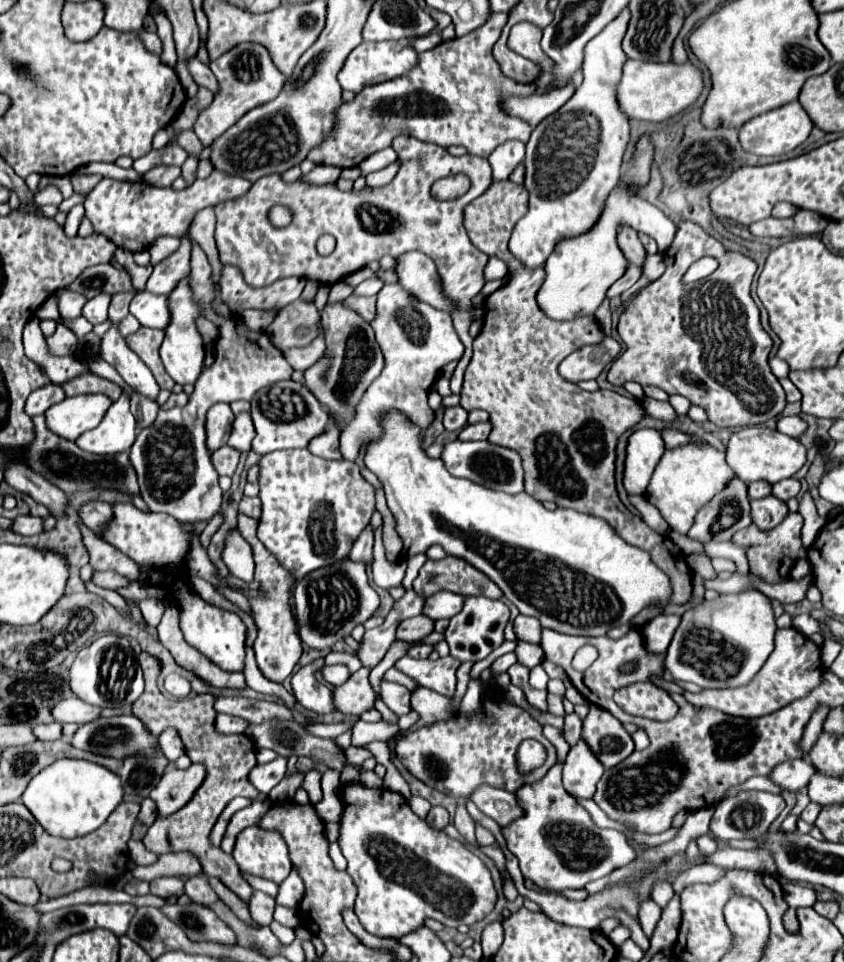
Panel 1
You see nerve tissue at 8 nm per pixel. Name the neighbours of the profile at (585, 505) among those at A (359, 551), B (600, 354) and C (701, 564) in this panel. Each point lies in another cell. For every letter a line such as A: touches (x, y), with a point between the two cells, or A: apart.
A: apart
B: touches (571, 353)
C: touches (688, 564)

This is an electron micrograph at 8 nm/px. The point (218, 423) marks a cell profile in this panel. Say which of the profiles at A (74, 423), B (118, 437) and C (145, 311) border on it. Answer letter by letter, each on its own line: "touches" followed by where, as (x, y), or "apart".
A: apart
B: apart
C: apart

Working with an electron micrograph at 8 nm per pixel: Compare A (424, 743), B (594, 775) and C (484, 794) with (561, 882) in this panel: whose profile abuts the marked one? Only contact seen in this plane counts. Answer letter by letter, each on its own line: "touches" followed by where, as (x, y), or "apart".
A: touches (537, 780)
B: touches (563, 784)
C: touches (519, 807)

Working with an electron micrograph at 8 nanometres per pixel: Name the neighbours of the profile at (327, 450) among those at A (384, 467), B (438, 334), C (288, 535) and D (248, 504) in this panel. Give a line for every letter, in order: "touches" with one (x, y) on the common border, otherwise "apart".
A: apart
B: touches (338, 445)
C: touches (322, 457)
D: apart

